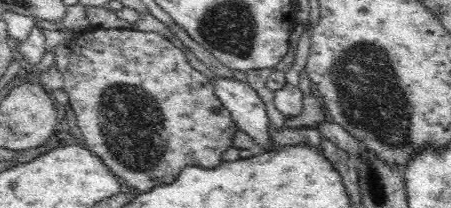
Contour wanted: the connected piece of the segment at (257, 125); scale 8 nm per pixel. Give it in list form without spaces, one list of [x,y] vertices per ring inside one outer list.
[[[217,77],[212,79],[214,93],[222,106],[230,112],[237,129],[247,132],[265,149],[274,149],[270,143],[269,113],[261,95],[249,86],[249,82],[239,79]]]

